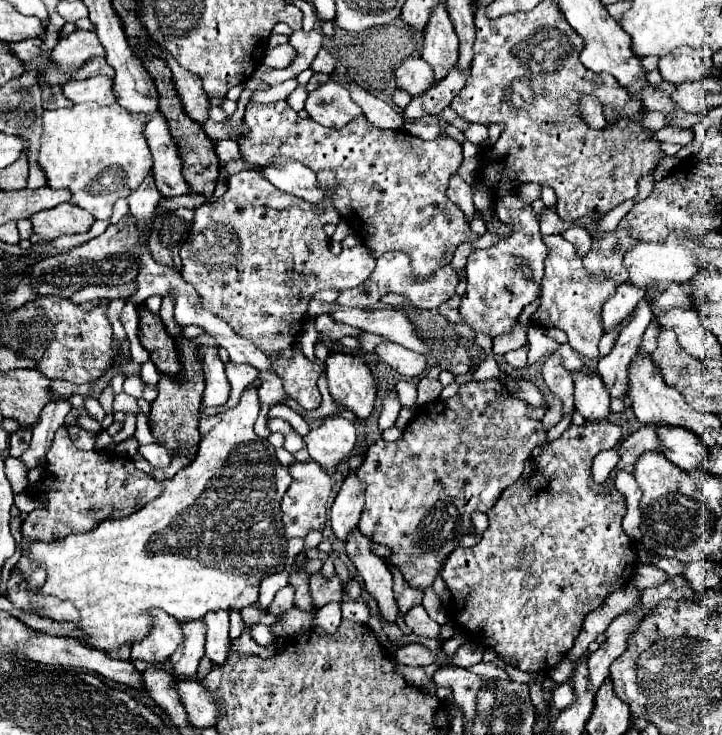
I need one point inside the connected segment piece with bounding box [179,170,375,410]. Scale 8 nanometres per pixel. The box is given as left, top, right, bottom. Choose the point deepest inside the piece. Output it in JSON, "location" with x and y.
{"location":[259,255]}

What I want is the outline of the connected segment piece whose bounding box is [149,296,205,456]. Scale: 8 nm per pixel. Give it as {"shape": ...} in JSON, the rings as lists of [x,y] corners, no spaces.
{"shape":[[[169,296],[163,298],[161,304],[161,312],[159,312],[167,332],[175,338],[179,338],[177,342],[177,350],[181,354],[181,362],[183,362],[183,376],[179,380],[173,380],[169,376],[161,376],[157,388],[159,388],[159,396],[157,400],[151,404],[151,414],[149,414],[149,428],[153,432],[153,436],[157,438],[157,444],[167,448],[171,456],[177,456],[181,452],[185,452],[187,456],[195,456],[197,454],[197,442],[201,440],[199,430],[197,430],[197,420],[199,420],[199,410],[201,410],[201,396],[203,396],[203,372],[201,372],[201,364],[197,360],[197,344],[193,344],[191,340],[181,340],[181,328],[175,324],[173,320],[173,300]]]}

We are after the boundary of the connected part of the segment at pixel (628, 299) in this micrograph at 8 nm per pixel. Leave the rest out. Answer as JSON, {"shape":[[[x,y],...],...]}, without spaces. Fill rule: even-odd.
{"shape":[[[625,282],[617,286],[617,292],[603,304],[603,330],[611,332],[615,326],[619,326],[637,306],[637,302],[645,296],[647,292],[643,288],[635,288],[633,284]]]}

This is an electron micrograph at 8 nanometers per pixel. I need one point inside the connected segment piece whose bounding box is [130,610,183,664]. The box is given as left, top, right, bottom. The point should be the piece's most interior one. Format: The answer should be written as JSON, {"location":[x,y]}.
{"location":[166,636]}

